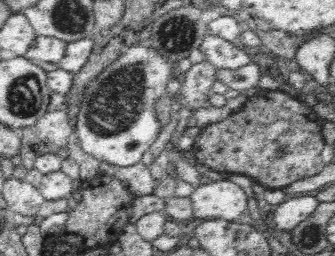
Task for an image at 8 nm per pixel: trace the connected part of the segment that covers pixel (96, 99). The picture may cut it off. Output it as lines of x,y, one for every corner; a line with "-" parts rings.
131,46
84,90
77,124
74,127
81,149
99,162
115,166
133,166
141,162
143,154
149,150
151,144
155,143
161,130
159,119
155,116
155,102
166,93
165,87
174,77
177,77
176,67
159,55
155,49

